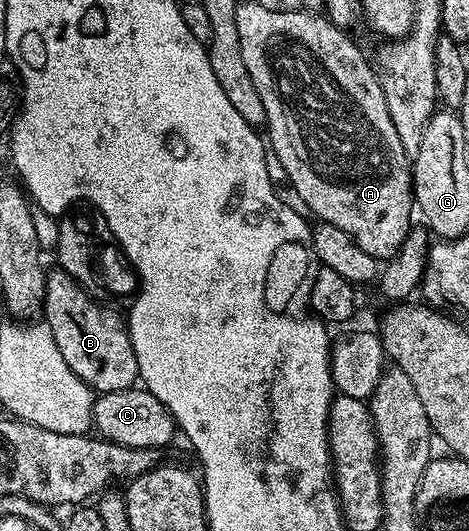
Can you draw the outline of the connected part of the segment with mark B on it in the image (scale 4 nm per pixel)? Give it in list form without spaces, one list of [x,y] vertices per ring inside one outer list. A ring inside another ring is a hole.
[[[54,270],[45,276],[43,322],[54,334],[55,345],[58,346],[63,361],[94,392],[130,390],[138,382],[139,376],[126,320],[122,316],[120,319],[111,308],[96,303],[84,291],[86,288],[67,272]]]

